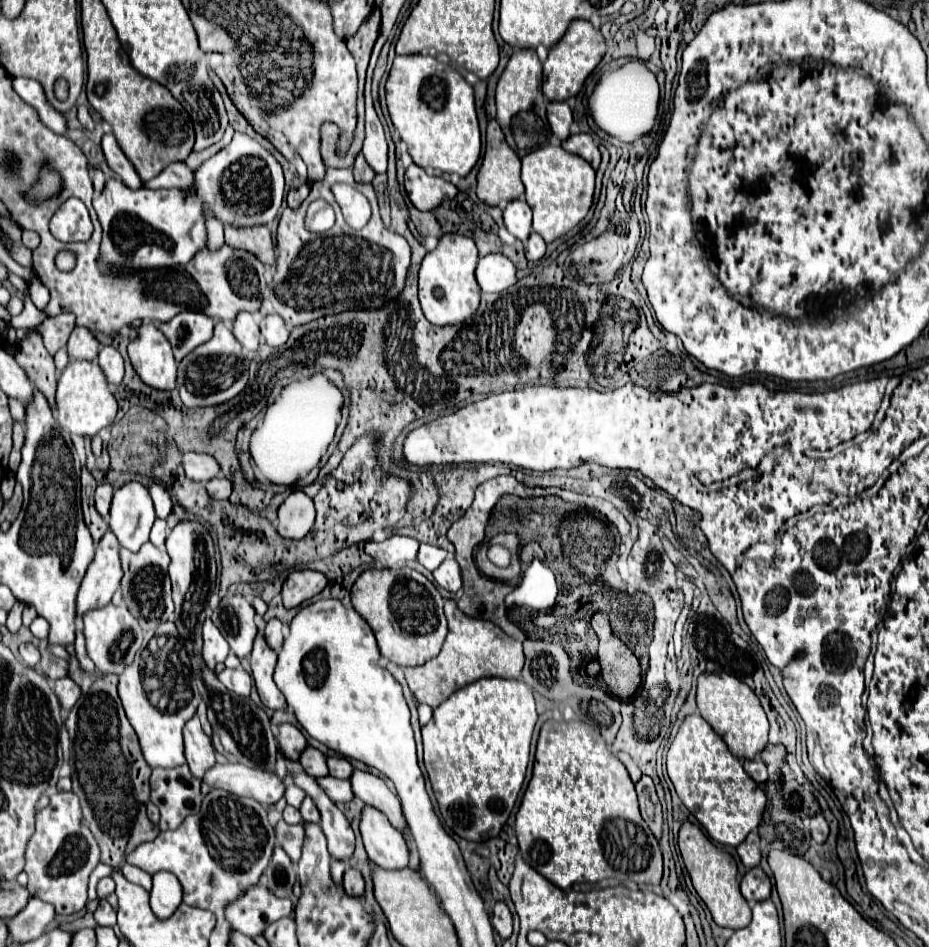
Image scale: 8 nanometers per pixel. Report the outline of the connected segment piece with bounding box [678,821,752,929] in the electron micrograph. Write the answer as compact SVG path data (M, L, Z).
M686 821L680 827L680 837L678 837L678 847L684 859L684 865L688 869L688 875L692 879L692 885L696 889L696 893L702 897L702 901L706 903L706 907L712 913L712 919L716 925L720 927L728 927L728 929L740 929L746 927L750 923L750 907L746 903L746 899L740 893L738 887L738 877L736 877L736 861L734 857L724 851L718 849L702 831L698 825Z

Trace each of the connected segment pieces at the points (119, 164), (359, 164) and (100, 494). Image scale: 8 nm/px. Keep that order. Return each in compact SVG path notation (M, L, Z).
M106 133L102 137L102 149L104 149L104 155L106 155L106 161L108 161L110 169L114 173L118 173L130 189L142 189L144 187L142 179L138 177L136 169L132 167L130 159L124 155L124 151L120 149L120 145L118 145L118 141L112 133Z
M358 155L354 161L354 179L358 183L370 183L374 179L374 171L368 167L368 163L364 161L362 155Z
M100 483L96 489L96 509L98 513L106 519L108 511L110 511L110 503L112 503L112 485L110 483Z

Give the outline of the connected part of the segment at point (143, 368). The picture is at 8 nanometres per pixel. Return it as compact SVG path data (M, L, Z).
M142 323L136 339L128 345L128 355L140 379L156 389L176 387L176 361L168 339L154 323Z

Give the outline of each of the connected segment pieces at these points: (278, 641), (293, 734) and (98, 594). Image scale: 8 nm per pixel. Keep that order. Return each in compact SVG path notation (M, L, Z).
M270 619L264 627L264 637L266 637L266 643L274 649L274 651L280 651L282 649L282 623L278 619Z
M280 725L280 737L278 737L278 747L288 755L292 757L292 761L298 761L300 755L304 753L304 749L308 747L308 741L306 737L302 735L300 729L296 729L294 725Z
M108 529L96 545L96 557L82 581L78 593L78 617L82 619L88 609L108 605L114 591L120 587L122 575L124 571L120 563L120 543Z

